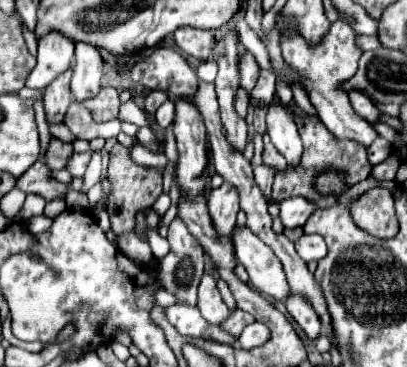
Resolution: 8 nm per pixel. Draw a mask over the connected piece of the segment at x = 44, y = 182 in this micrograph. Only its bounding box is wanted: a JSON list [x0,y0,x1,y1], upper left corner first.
[16,159,68,201]

